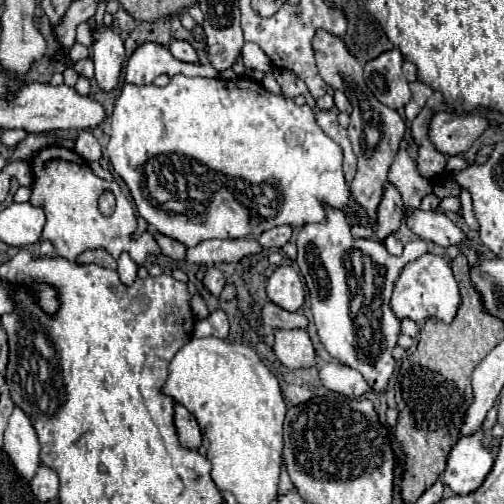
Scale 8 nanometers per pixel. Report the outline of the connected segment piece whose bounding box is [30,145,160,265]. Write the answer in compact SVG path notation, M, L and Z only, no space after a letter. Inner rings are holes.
M52 145L44 147L32 161L34 171L34 193L30 197L32 205L44 207L46 211L46 227L42 231L42 239L48 239L56 245L56 255L68 261L74 261L86 249L104 247L114 259L120 257L122 251L128 251L136 265L142 265L150 253L160 255L160 247L154 241L152 233L144 231L140 239L132 241L130 233L136 231L136 213L130 201L124 197L116 181L104 181L92 173L88 163L74 151ZM104 191L112 191L116 197L116 209L110 217L102 217L98 211L98 197Z

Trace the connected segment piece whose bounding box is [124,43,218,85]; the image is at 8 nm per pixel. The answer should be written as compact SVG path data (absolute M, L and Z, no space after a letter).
M144 43L140 45L134 55L130 57L128 65L126 65L126 83L132 85L150 85L158 75L190 75L190 77L218 77L218 71L210 65L202 65L202 63L184 63L178 61L168 47L158 45L158 43Z

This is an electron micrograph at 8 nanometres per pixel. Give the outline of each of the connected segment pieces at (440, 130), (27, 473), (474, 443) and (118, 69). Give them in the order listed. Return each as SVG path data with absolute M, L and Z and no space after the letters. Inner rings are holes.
M434 113L428 125L428 137L432 145L444 153L460 155L470 149L470 145L482 135L482 131L488 127L488 121L480 115L468 115L468 113Z
M18 407L12 411L4 431L4 451L8 453L16 471L26 481L32 481L36 469L40 467L40 443L30 419Z
M482 431L462 437L450 451L446 471L442 473L442 483L446 483L458 495L474 493L494 465L494 457L482 445L480 437Z
M110 27L94 31L96 43L92 45L92 61L96 65L96 83L102 91L112 91L120 83L124 63L124 41Z

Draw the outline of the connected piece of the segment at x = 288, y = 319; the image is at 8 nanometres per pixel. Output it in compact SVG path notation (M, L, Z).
M266 303L262 309L262 321L268 327L276 329L306 329L308 319L302 311L286 311L274 303Z

